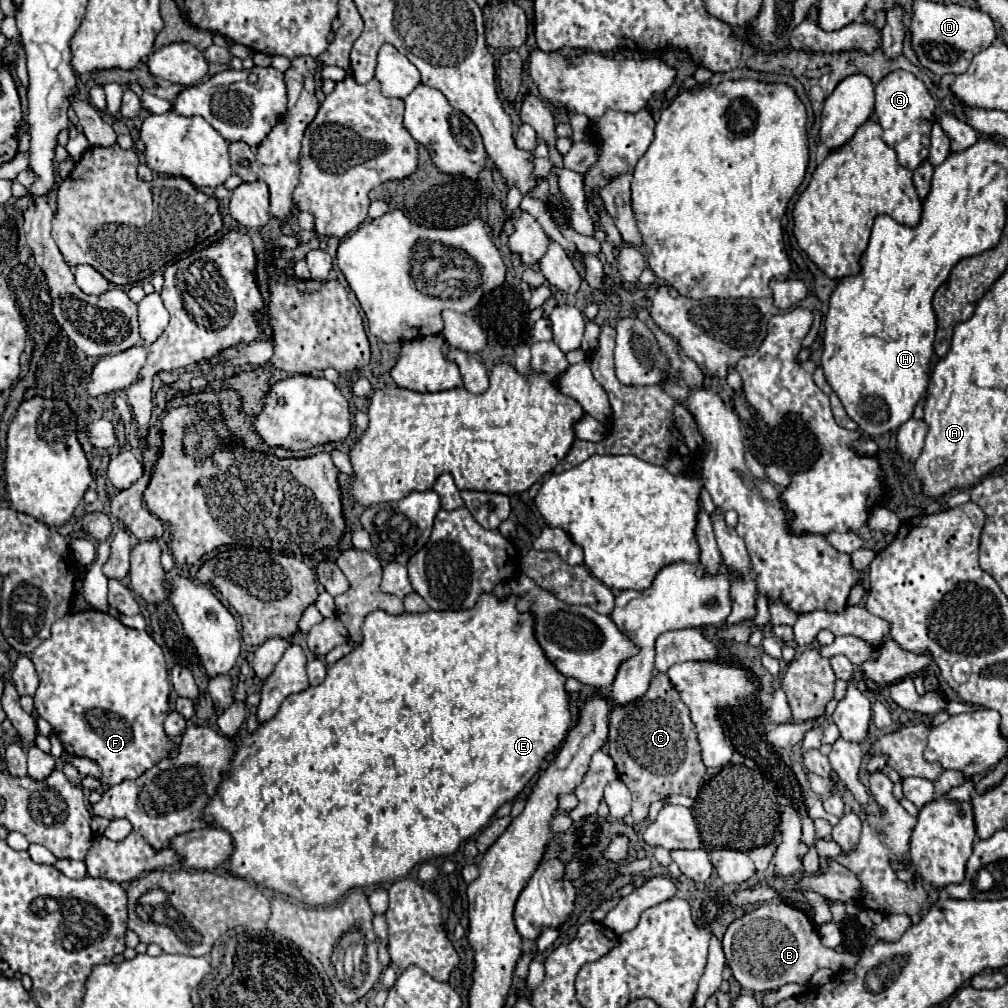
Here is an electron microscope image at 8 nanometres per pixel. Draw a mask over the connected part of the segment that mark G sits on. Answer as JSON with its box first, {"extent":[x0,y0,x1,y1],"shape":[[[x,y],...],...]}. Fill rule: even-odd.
{"extent":[874,70,936,172],"shape":[[[894,70],[888,76],[884,76],[882,82],[876,86],[874,114],[884,130],[882,138],[888,146],[896,150],[898,164],[908,168],[910,172],[914,172],[918,166],[922,166],[928,160],[932,122],[936,122],[934,110],[936,110],[936,104],[928,88],[912,72]]]}

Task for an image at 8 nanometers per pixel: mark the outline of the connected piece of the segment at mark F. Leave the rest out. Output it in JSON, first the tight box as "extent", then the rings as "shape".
{"extent":[30,610,170,786],"shape":[[[86,610],[86,612],[78,612],[74,616],[64,616],[60,622],[52,624],[52,634],[50,638],[46,638],[32,654],[30,660],[36,666],[36,674],[40,678],[40,686],[38,692],[34,694],[34,706],[38,710],[38,716],[42,716],[44,720],[48,720],[54,728],[54,732],[58,734],[58,738],[64,744],[64,750],[70,756],[86,756],[90,760],[94,760],[100,768],[102,768],[102,784],[112,786],[122,782],[124,778],[138,778],[140,774],[144,774],[148,768],[156,766],[168,752],[170,748],[170,738],[164,734],[162,722],[170,712],[170,688],[168,688],[168,670],[166,670],[166,662],[164,662],[164,654],[160,650],[160,646],[148,636],[148,632],[140,632],[134,628],[126,628],[118,618],[106,614],[106,612],[98,612],[98,610]]]}

